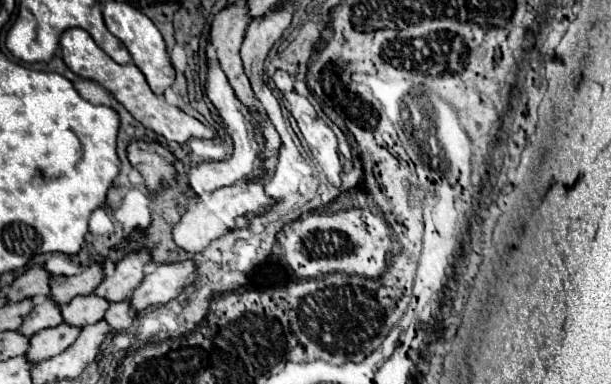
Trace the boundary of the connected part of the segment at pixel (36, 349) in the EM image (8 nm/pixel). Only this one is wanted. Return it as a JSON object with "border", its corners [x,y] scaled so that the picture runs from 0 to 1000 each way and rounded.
{"border":[[[100,841],[97,852],[80,852],[77,862],[64,862],[64,872],[51,878],[51,904],[44,914],[47,940],[74,940],[97,919],[103,919],[129,872],[129,852],[110,852]]]}

